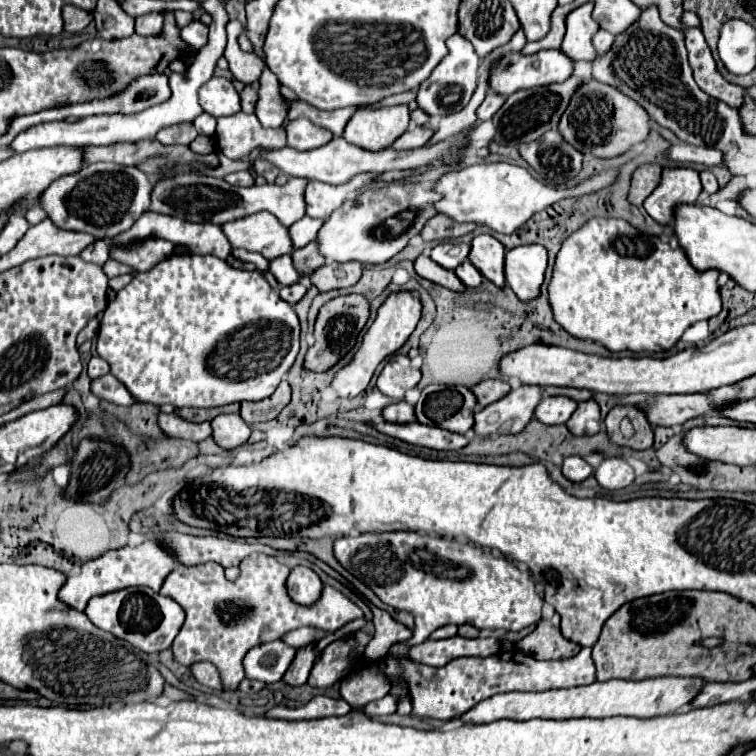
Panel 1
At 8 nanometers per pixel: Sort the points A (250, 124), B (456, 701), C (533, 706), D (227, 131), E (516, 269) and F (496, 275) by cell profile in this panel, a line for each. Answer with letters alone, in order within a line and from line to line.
A D
B
C
E
F

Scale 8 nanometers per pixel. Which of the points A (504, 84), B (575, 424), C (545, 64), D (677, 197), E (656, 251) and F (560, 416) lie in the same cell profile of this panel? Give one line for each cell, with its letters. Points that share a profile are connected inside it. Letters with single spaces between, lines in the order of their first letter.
A C
B
D
E
F

